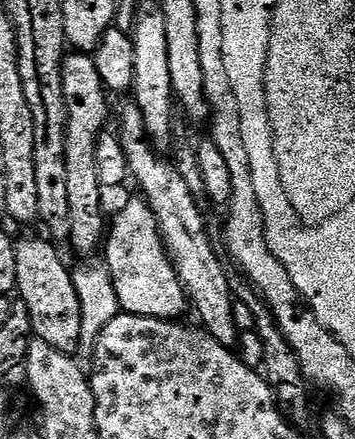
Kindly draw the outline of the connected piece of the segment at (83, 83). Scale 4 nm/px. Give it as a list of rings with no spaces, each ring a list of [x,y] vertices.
[[[69,53],[61,67],[63,95],[67,109],[67,194],[71,208],[71,233],[67,243],[81,255],[93,257],[102,250],[107,239],[107,215],[105,219],[105,195],[99,179],[99,164],[95,159],[96,145],[109,124],[109,99],[103,77],[95,69],[95,61],[89,53]]]

